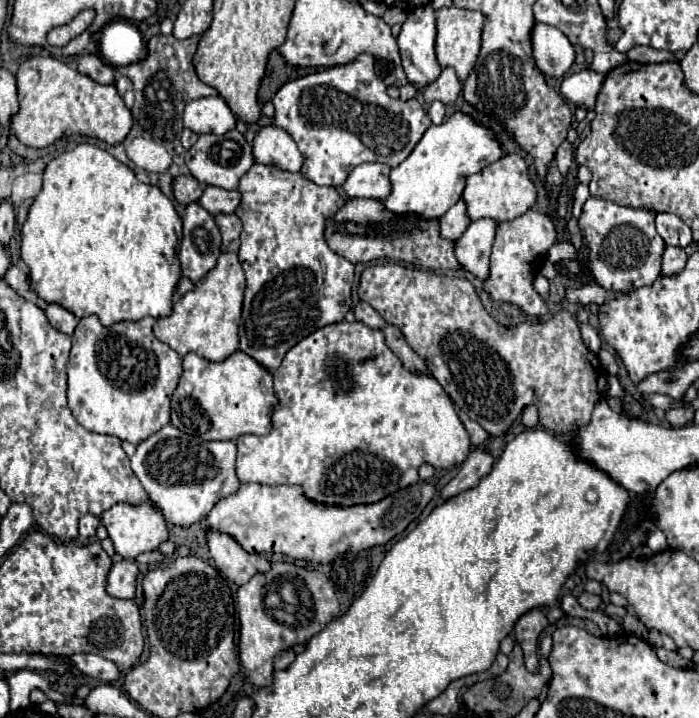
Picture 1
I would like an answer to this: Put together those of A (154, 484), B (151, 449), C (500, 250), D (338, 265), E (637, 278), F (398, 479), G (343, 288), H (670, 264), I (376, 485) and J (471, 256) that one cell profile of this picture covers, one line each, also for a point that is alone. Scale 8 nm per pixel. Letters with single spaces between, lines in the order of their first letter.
A B
C
D G
E
F I
H
J

